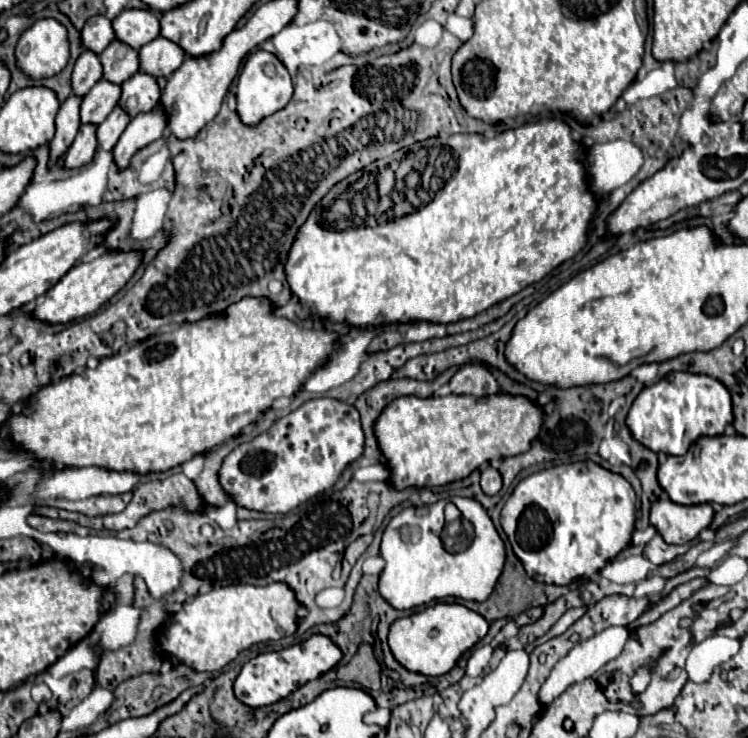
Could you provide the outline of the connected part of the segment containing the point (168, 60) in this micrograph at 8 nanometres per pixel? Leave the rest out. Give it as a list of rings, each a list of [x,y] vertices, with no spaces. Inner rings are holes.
[[[158,37],[138,51],[138,59],[140,59],[140,71],[158,79],[158,77],[170,77],[182,65],[186,55],[172,41]]]

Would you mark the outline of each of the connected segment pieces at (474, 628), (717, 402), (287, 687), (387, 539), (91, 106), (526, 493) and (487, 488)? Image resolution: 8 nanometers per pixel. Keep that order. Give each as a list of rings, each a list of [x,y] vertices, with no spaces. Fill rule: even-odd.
[[[436,603],[414,615],[396,619],[390,627],[388,645],[396,661],[402,663],[406,669],[420,675],[438,677],[448,673],[456,665],[460,655],[474,647],[486,633],[488,621],[482,615],[458,603]]]
[[[668,373],[650,387],[644,387],[634,399],[626,425],[632,437],[654,453],[684,455],[688,447],[704,435],[722,435],[726,425],[732,423],[732,399],[728,389],[714,377],[694,373]],[[686,389],[686,397],[682,397]]]
[[[312,635],[306,641],[296,643],[292,647],[286,647],[286,649],[280,649],[280,651],[272,651],[272,653],[262,653],[262,655],[250,659],[242,667],[240,675],[236,677],[234,693],[248,707],[254,707],[254,709],[256,707],[266,707],[266,705],[272,705],[272,703],[278,703],[278,701],[286,699],[298,687],[302,687],[308,681],[324,675],[340,659],[342,659],[342,651],[330,637]]]
[[[452,497],[452,503],[474,527],[472,543],[462,543],[462,551],[456,553],[448,553],[440,539],[440,533],[444,529],[446,501],[438,501],[428,507],[408,507],[388,523],[380,547],[380,555],[386,561],[386,567],[380,573],[380,595],[394,609],[412,609],[444,597],[486,601],[492,593],[506,562],[505,544],[494,529],[494,523],[486,515],[484,507],[476,499]],[[414,527],[418,527],[416,539],[406,539],[404,529]]]
[[[98,81],[98,85],[94,85],[94,89],[90,89],[90,93],[82,99],[80,123],[100,125],[116,107],[118,97],[120,97],[118,85],[106,85],[106,81]]]
[[[594,461],[566,463],[528,475],[516,485],[500,515],[502,529],[528,577],[552,585],[570,585],[576,579],[588,579],[598,573],[612,557],[630,545],[634,521],[636,493],[632,485],[622,475],[612,473]]]
[[[488,467],[482,471],[482,479],[480,479],[480,485],[482,485],[482,491],[486,495],[496,495],[500,489],[502,489],[502,477],[496,469]]]

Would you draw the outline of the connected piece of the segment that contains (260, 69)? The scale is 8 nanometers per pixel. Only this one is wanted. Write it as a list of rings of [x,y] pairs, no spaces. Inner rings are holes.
[[[254,51],[248,61],[244,63],[242,71],[240,71],[240,77],[238,77],[238,87],[236,87],[236,101],[238,101],[238,117],[244,125],[248,127],[254,127],[258,125],[264,117],[270,117],[274,115],[276,111],[284,109],[286,103],[290,101],[292,97],[292,79],[290,79],[290,73],[286,71],[286,67],[268,51]],[[272,63],[276,67],[276,77],[268,77],[264,73],[264,67]]]

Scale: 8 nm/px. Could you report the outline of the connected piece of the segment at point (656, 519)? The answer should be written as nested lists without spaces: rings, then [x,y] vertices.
[[[666,497],[658,499],[650,511],[650,523],[666,543],[688,543],[712,523],[714,509],[710,503],[680,505]]]

